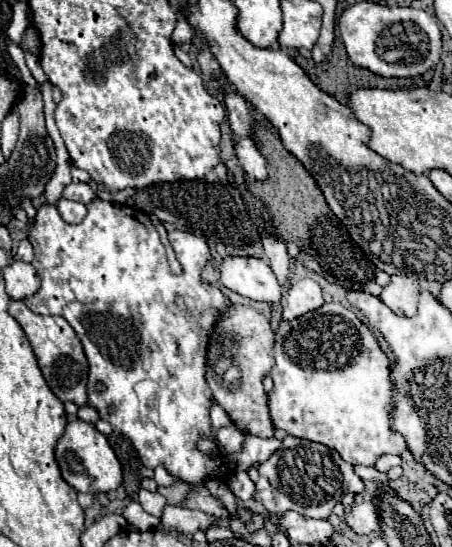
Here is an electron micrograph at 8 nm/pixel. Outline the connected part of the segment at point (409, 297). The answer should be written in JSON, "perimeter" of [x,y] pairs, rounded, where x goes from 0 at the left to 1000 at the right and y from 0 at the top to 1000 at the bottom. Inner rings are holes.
{"perimeter":[[[920,501],[867,505],[863,519],[850,523],[841,548],[881,578],[916,578],[925,563],[925,508]]]}

